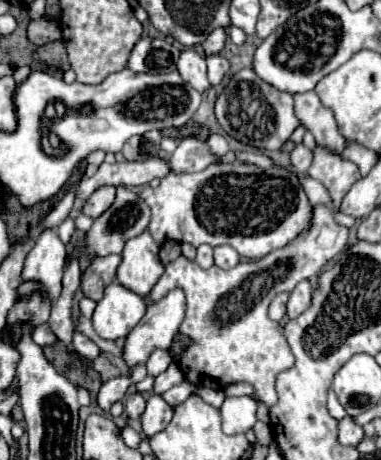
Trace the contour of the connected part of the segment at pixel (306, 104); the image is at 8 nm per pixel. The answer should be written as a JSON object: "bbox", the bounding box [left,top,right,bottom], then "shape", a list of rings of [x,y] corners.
{"bbox":[295,90,347,154],"shape":[[[313,90],[295,94],[295,114],[301,124],[315,136],[319,146],[327,146],[335,154],[345,150],[347,140],[339,134],[333,112],[321,104],[319,96]]]}

